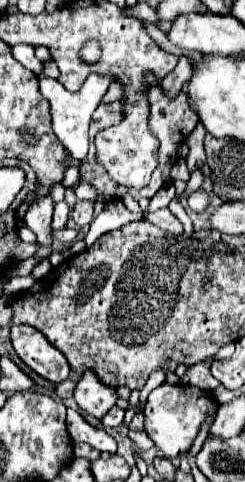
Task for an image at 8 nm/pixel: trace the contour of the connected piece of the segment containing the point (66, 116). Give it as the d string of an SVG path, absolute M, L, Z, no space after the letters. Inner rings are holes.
M91 73L83 85L81 91L76 93L68 92L57 79L53 79L44 75L38 76L39 87L44 97L49 97L51 103L51 115L53 115L53 133L57 135L57 139L65 145L65 149L77 159L81 161L87 155L87 141L89 141L89 121L93 111L97 109L97 105L101 103L103 95L107 93L109 85L111 85L111 77L103 77L99 73ZM95 89L95 91L89 91Z

